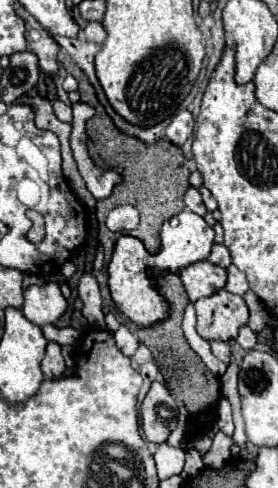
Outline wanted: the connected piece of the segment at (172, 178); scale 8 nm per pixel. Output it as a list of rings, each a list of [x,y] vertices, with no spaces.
[[[70,55],[64,57],[62,65],[66,67],[66,71],[70,75],[74,75],[80,83],[78,91],[80,91],[80,101],[90,103],[92,107],[96,107],[96,115],[92,119],[88,119],[86,123],[86,133],[88,133],[88,153],[92,157],[92,161],[104,169],[114,167],[124,175],[124,183],[120,183],[116,187],[118,197],[122,197],[122,203],[130,203],[140,211],[140,225],[128,234],[134,237],[140,237],[146,243],[148,251],[158,251],[160,243],[154,241],[154,237],[158,237],[160,233],[160,225],[168,219],[174,217],[176,213],[184,211],[184,201],[182,195],[186,193],[186,189],[190,187],[188,183],[188,175],[190,171],[184,167],[184,153],[178,145],[172,145],[168,139],[158,139],[154,145],[148,145],[144,141],[140,141],[138,137],[130,137],[122,131],[116,129],[114,121],[110,119],[110,115],[104,111],[102,103],[98,101],[94,87],[90,85],[86,73],[72,61]]]

